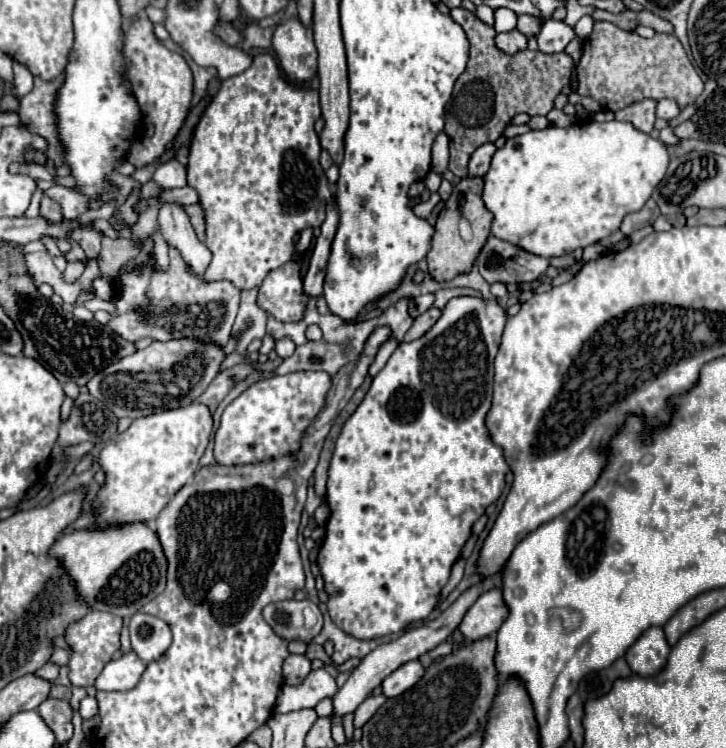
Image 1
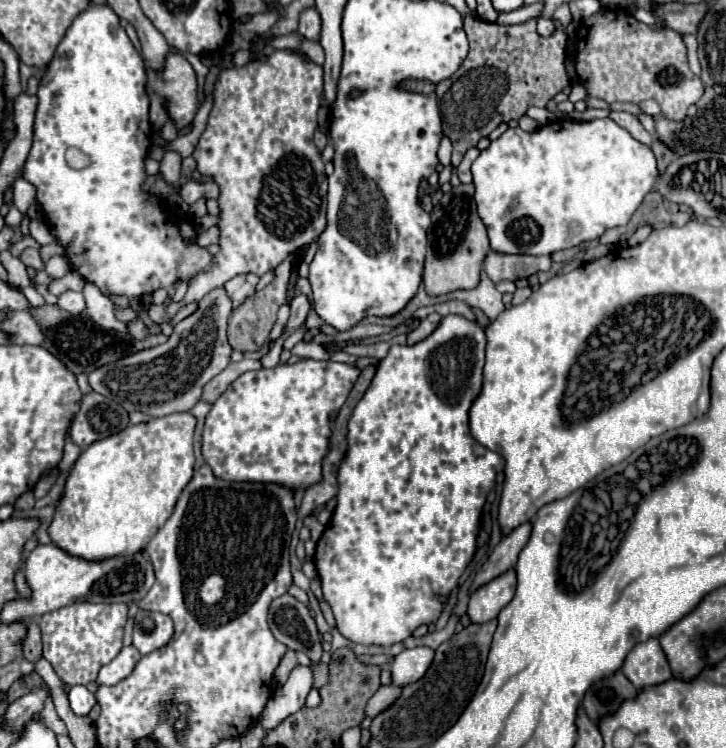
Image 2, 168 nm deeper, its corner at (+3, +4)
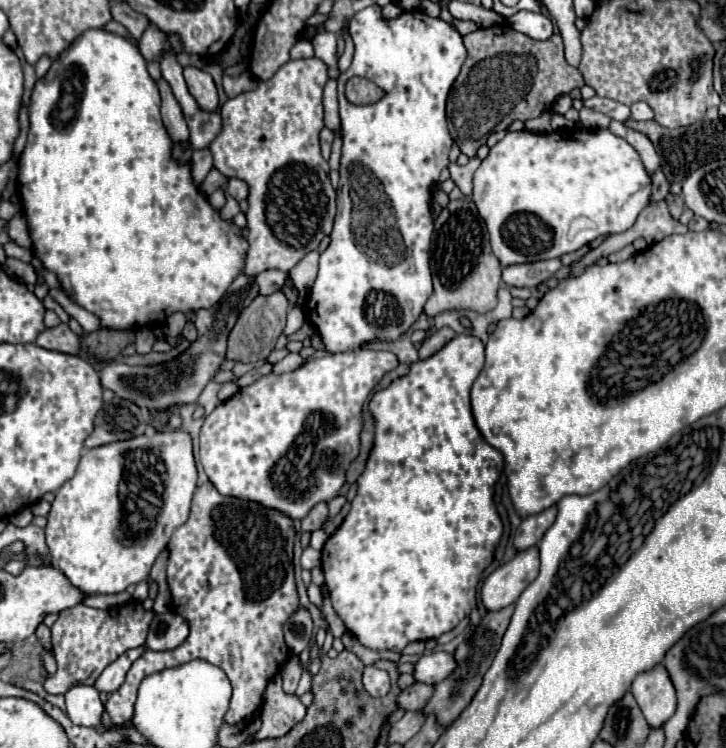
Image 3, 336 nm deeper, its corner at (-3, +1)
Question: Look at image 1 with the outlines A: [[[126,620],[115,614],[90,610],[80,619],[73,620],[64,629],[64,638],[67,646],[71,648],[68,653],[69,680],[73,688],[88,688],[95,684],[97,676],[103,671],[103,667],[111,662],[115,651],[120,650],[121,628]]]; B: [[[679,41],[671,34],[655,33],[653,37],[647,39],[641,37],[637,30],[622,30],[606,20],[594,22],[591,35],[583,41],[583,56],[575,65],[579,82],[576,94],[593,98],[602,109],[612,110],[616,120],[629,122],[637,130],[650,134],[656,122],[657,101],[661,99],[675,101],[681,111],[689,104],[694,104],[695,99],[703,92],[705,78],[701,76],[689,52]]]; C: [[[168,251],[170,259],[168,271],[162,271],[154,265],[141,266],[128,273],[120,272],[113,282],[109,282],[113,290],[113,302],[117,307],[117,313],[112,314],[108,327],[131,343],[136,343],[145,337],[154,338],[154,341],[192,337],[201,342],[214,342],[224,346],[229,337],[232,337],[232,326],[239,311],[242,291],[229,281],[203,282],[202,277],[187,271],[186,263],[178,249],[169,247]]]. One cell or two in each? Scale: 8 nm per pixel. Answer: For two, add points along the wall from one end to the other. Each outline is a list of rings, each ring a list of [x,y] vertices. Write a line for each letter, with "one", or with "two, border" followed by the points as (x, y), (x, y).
A: one
B: two, border (656, 101), (646, 98), (635, 101), (614, 112)
C: one

